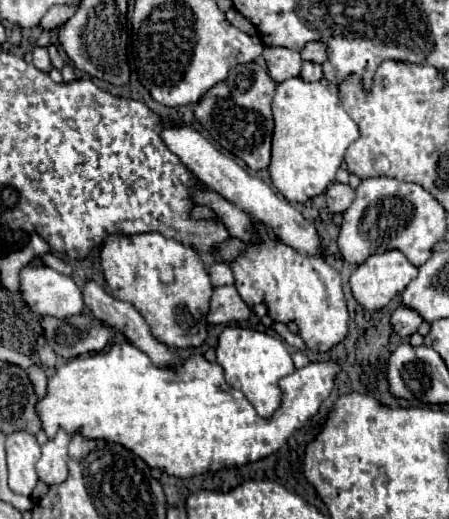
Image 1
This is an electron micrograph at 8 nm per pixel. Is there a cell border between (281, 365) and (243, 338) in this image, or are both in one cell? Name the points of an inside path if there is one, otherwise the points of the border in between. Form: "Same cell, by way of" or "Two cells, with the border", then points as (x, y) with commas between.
Same cell, by way of (272, 350)

